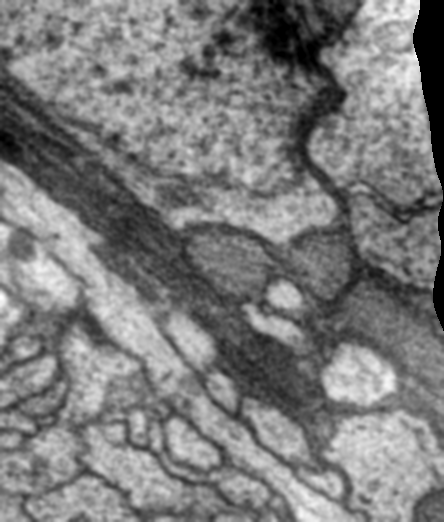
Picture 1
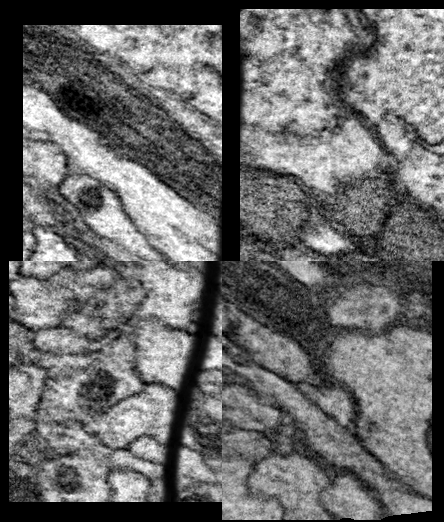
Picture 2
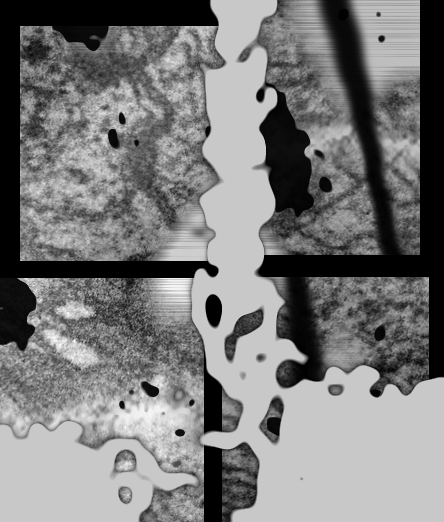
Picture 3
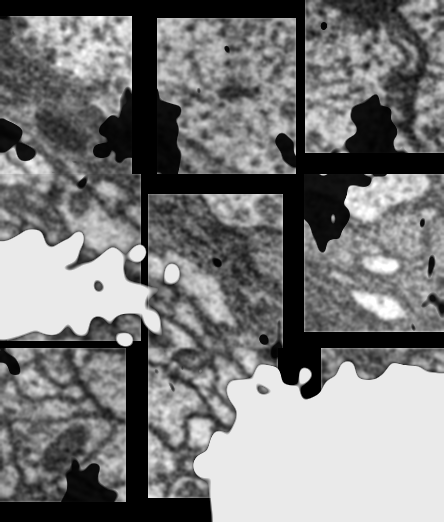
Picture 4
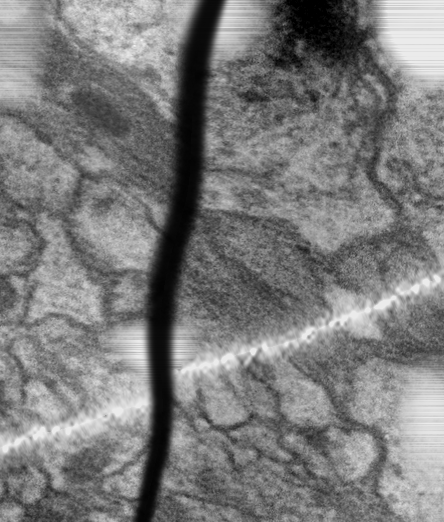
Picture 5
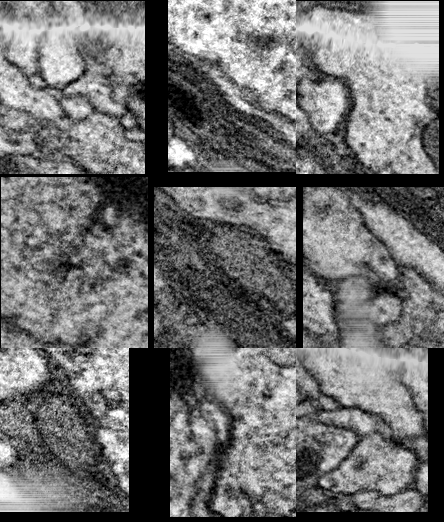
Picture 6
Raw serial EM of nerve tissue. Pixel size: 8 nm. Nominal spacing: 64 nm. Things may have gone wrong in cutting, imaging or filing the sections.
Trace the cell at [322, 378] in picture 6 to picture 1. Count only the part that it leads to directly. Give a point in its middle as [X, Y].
[136, 472]

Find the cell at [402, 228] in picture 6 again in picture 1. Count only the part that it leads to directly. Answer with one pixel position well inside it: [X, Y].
[197, 346]

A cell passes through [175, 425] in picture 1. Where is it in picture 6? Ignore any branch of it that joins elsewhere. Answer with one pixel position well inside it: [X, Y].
[61, 60]

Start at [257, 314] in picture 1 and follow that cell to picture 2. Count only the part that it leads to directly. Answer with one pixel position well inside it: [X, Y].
[303, 267]

